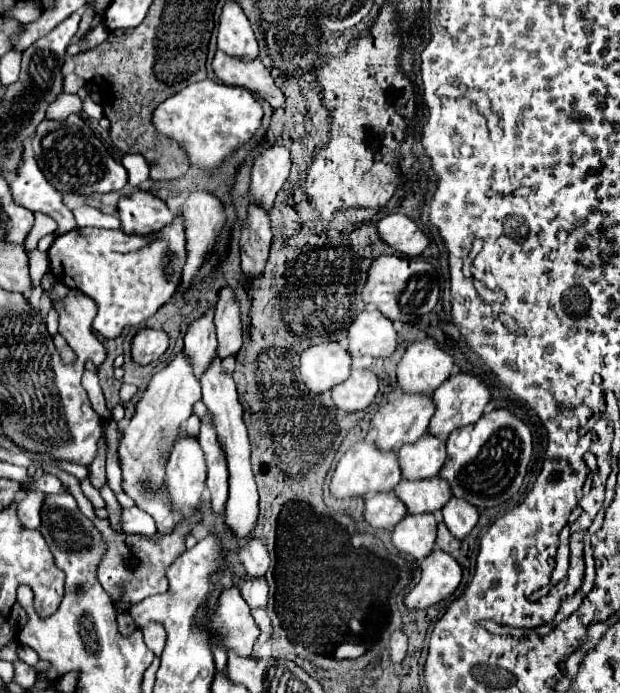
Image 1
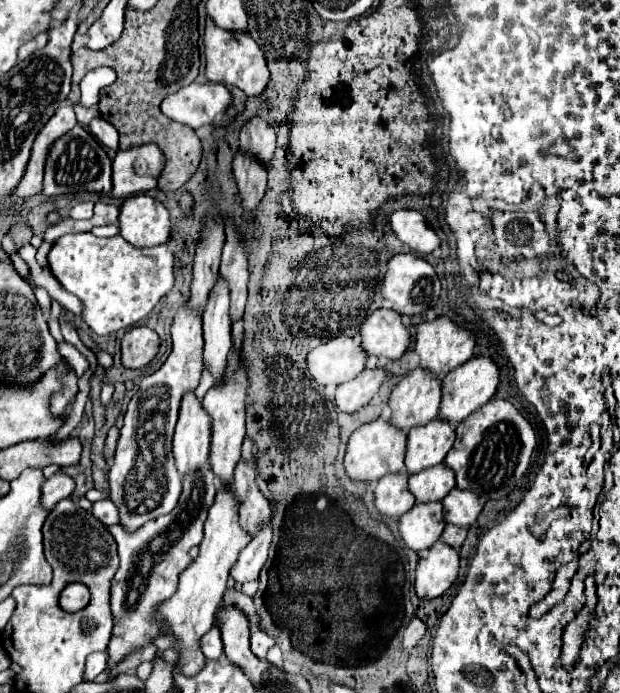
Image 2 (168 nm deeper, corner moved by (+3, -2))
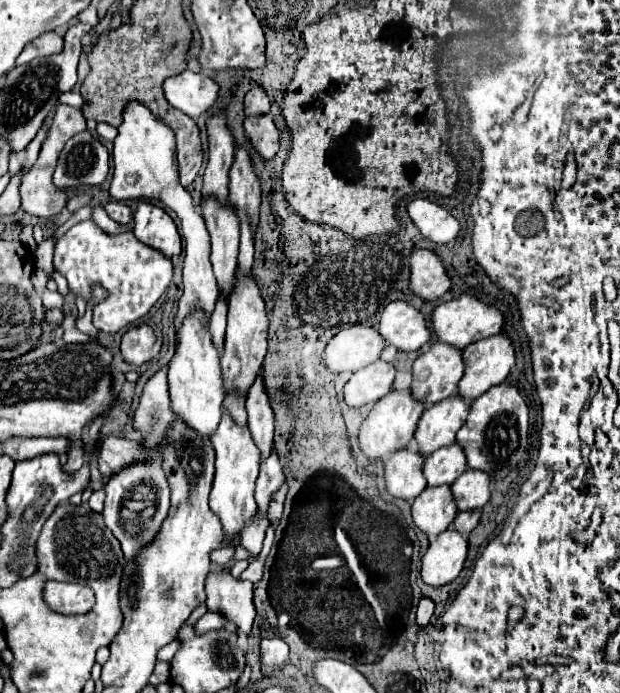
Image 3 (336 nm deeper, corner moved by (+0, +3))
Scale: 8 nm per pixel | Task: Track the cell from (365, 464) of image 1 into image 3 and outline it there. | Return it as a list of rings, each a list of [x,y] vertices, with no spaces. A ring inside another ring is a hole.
[[[411,389],[391,391],[389,395],[379,399],[375,403],[375,407],[371,409],[369,417],[361,425],[359,445],[361,445],[363,453],[369,459],[383,459],[383,457],[391,455],[393,451],[397,451],[399,447],[409,445],[409,441],[413,439],[413,433],[415,433],[415,427],[417,427],[417,421],[419,421],[423,409],[425,409],[425,405],[419,399],[413,397]]]

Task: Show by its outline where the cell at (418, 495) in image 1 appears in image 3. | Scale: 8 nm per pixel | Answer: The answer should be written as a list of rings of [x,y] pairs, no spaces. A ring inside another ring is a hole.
[[[453,443],[449,447],[441,447],[435,453],[431,453],[425,459],[423,473],[427,485],[437,487],[437,485],[451,485],[465,469],[467,469],[467,457],[463,455],[459,443]]]

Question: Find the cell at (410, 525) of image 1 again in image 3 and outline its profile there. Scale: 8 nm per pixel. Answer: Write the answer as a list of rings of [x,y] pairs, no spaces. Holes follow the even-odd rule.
[[[449,485],[427,487],[413,503],[413,521],[429,539],[435,539],[451,527],[457,511]]]

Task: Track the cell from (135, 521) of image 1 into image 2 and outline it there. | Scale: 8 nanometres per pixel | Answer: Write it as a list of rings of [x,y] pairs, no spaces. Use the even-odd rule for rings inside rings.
[[[100,500],[100,502],[94,504],[92,514],[106,527],[119,524],[119,513],[116,504],[112,500]]]

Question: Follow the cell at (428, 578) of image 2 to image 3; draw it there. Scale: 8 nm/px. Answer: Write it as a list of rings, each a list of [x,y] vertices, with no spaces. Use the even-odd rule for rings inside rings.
[[[447,529],[429,545],[421,577],[427,585],[447,585],[461,573],[465,559],[467,539],[457,529]]]

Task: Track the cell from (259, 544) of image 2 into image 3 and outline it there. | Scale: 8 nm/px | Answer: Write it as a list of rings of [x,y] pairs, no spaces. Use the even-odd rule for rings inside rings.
[[[273,447],[269,457],[261,463],[261,473],[257,477],[255,499],[257,499],[261,515],[267,515],[267,503],[271,501],[271,495],[275,493],[275,487],[279,487],[279,483],[283,483],[283,479],[285,479],[283,467],[281,467],[279,455],[277,455],[277,451]]]

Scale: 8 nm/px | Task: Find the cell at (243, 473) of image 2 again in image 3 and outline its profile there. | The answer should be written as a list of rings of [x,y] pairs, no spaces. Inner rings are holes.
[[[263,367],[247,391],[245,407],[247,407],[247,415],[249,415],[249,431],[251,431],[257,447],[261,449],[261,459],[265,459],[267,451],[271,451],[275,419],[273,419],[269,395],[267,395],[265,383],[263,383]]]

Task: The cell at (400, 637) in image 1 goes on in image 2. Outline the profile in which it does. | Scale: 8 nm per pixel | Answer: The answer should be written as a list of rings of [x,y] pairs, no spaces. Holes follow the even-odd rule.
[[[412,618],[406,632],[404,632],[404,636],[402,636],[402,648],[412,650],[416,646],[416,642],[424,636],[424,632],[426,632],[424,622],[420,618]]]

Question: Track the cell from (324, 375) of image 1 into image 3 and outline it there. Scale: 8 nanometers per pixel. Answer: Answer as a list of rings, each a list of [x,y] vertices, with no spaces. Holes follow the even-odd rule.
[[[361,323],[341,329],[325,349],[325,363],[335,373],[353,373],[375,363],[385,349],[385,339],[375,327]]]

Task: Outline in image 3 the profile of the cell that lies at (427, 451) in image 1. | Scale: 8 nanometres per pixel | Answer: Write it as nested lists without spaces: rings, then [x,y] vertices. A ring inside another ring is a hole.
[[[457,393],[425,409],[415,431],[419,453],[427,457],[439,447],[451,445],[455,441],[455,433],[465,423],[467,413],[469,403],[465,403],[465,399]]]

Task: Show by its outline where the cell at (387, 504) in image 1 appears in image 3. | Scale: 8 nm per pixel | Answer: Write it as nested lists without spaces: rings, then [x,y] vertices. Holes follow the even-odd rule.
[[[413,445],[395,451],[385,461],[387,491],[411,503],[427,487],[423,477],[423,463],[425,457],[419,455]]]

